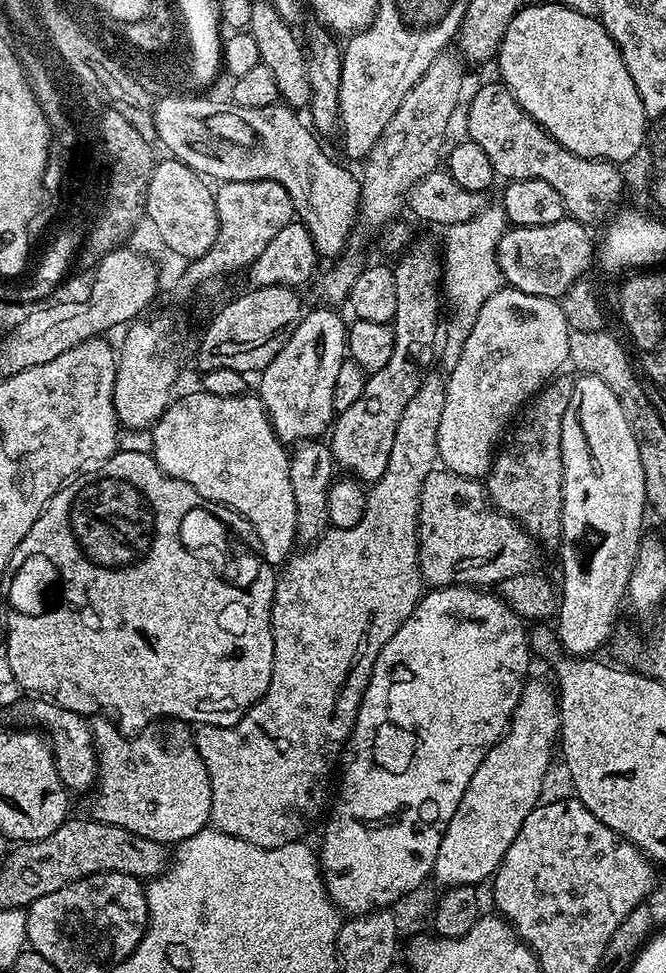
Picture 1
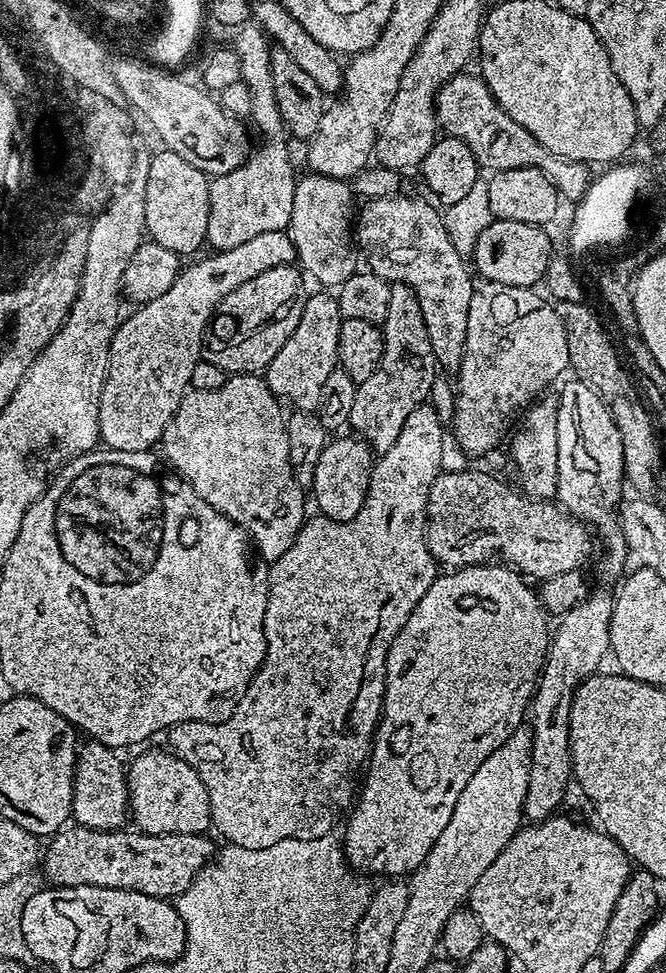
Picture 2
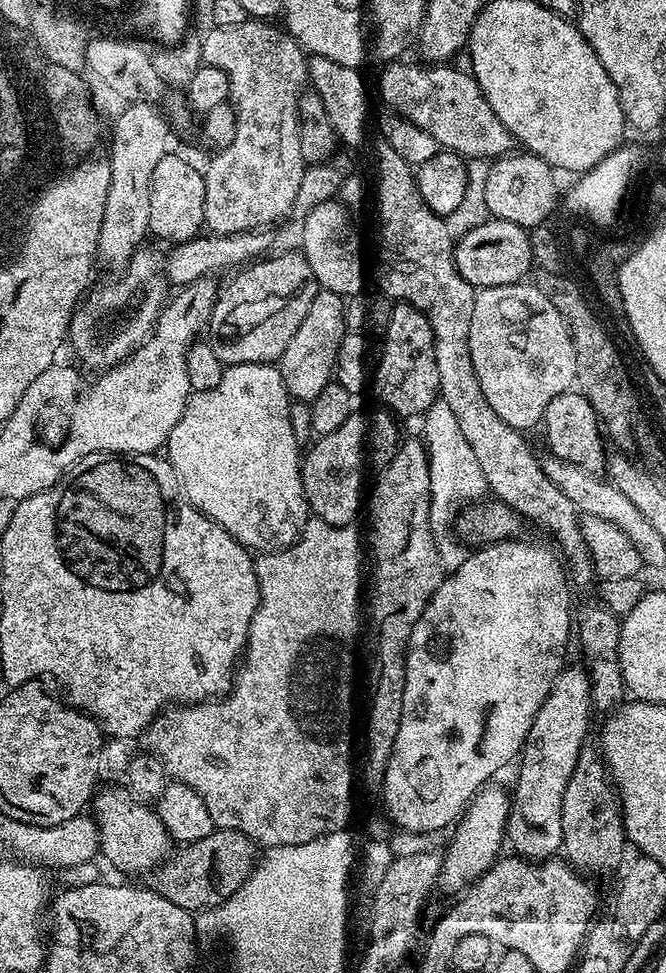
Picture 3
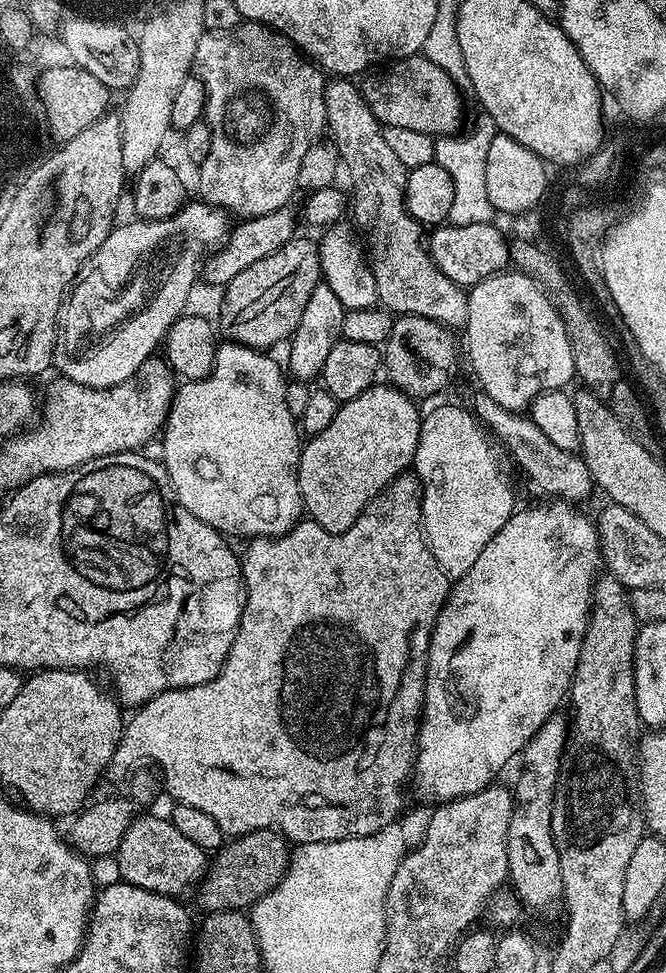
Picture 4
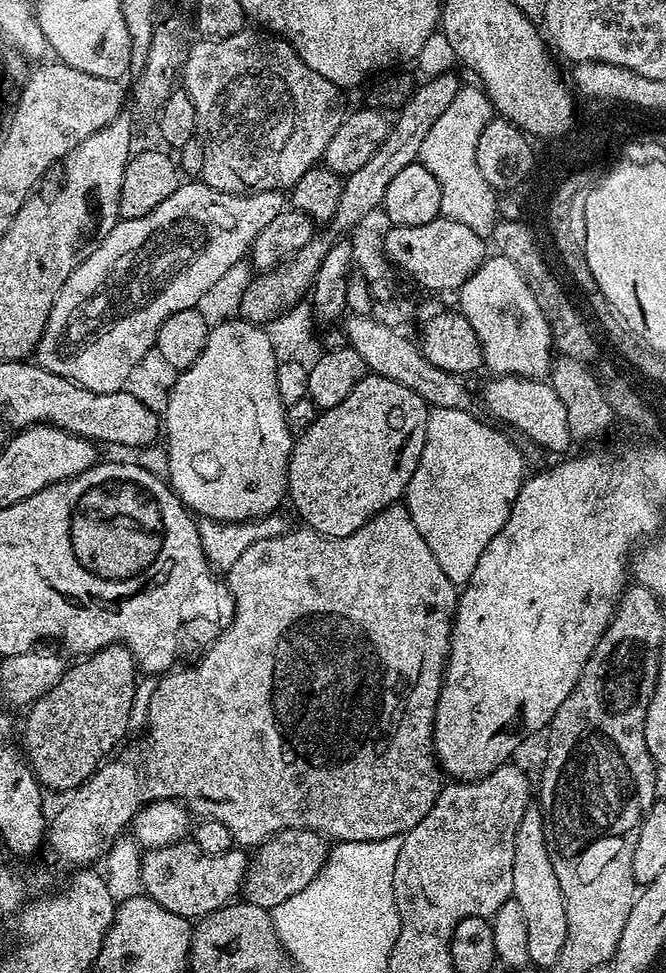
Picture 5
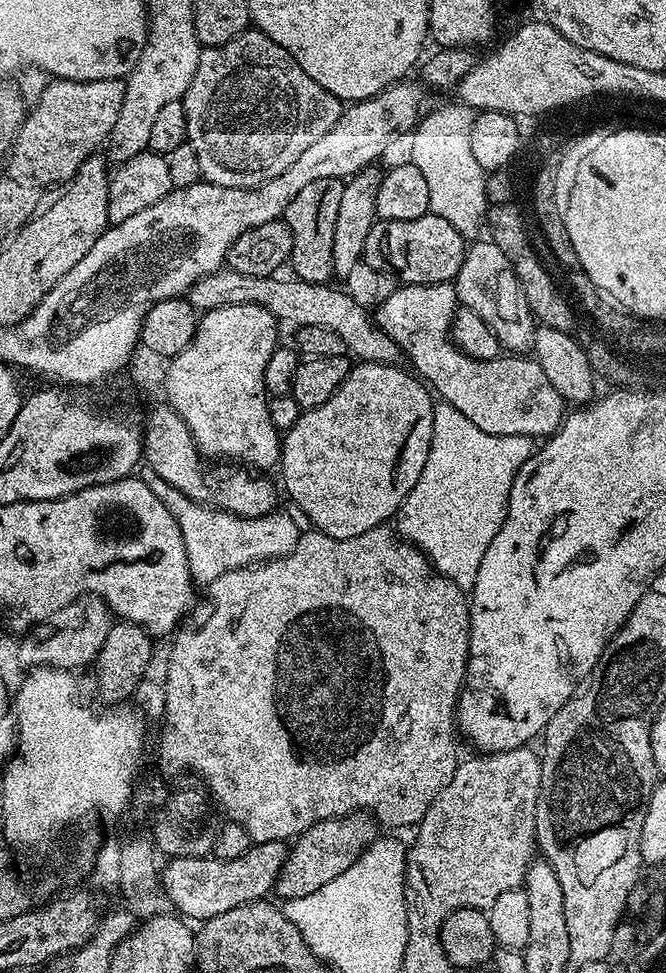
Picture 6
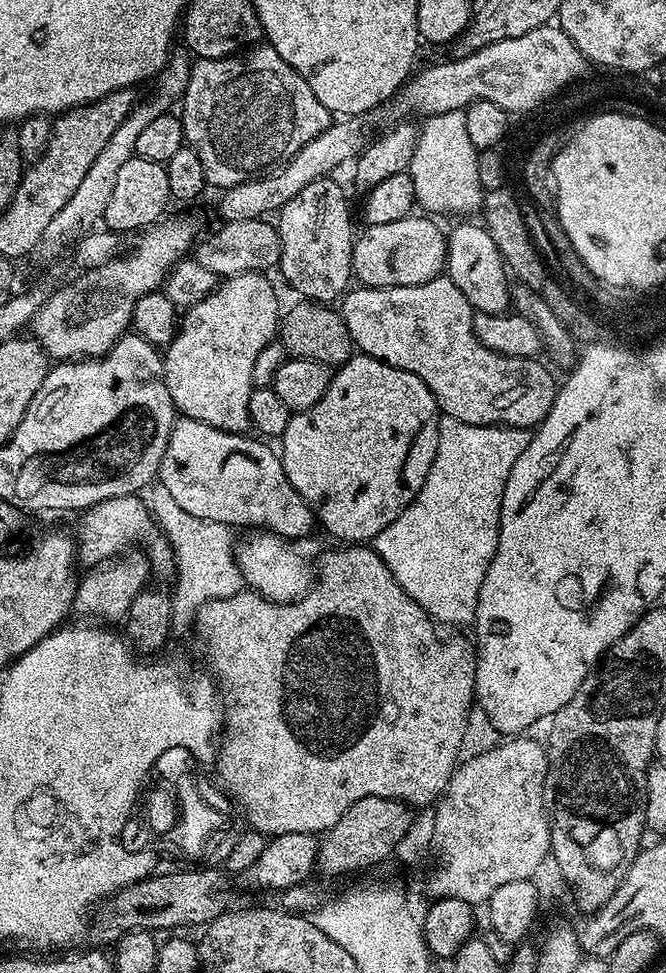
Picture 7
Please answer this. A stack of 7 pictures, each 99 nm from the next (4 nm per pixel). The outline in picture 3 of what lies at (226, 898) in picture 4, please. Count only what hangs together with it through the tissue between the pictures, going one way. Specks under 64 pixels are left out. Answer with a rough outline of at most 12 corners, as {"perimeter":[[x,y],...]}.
{"perimeter":[[216,828],[151,869],[150,887],[193,914],[237,892],[258,859]]}

